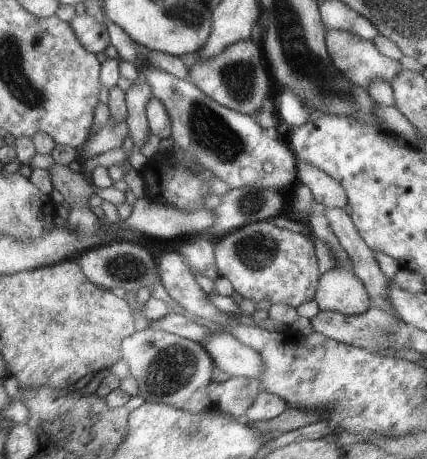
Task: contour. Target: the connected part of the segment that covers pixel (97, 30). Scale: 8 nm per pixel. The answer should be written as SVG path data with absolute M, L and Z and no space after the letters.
M76 16L71 20L75 36L80 43L93 54L103 53L110 44L108 30L103 28L99 22L89 16Z

